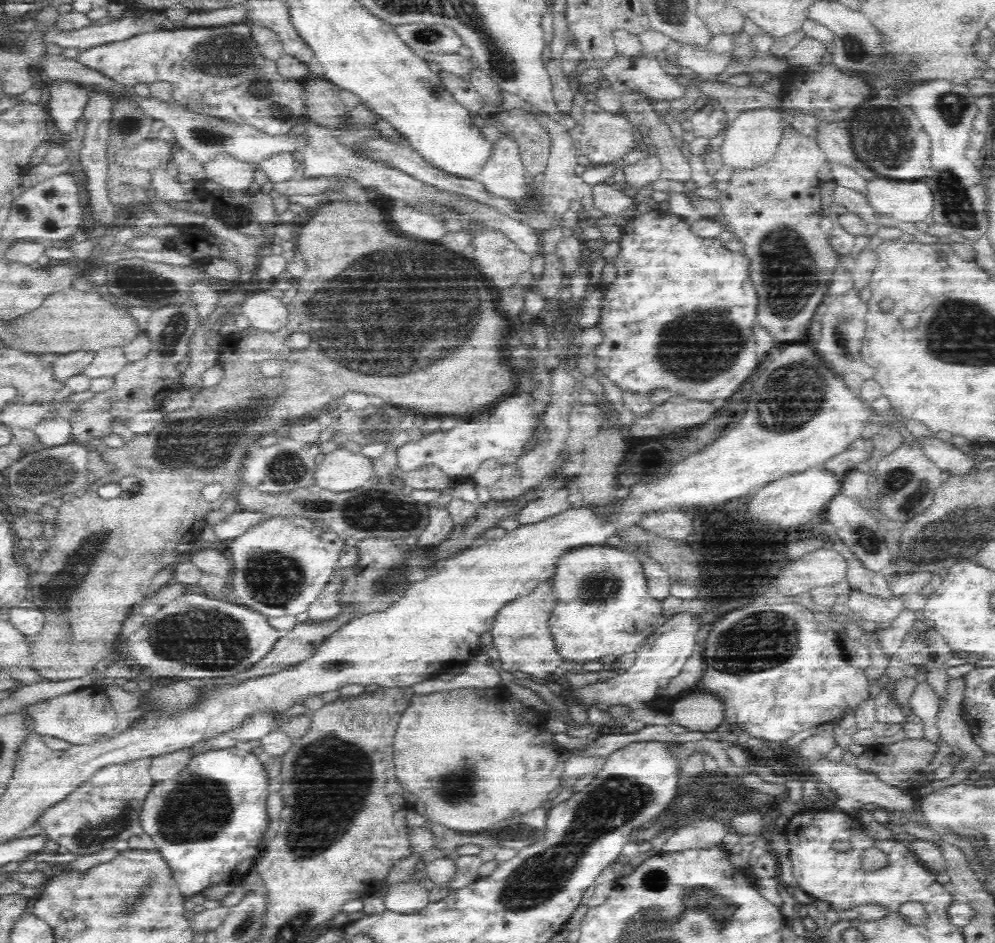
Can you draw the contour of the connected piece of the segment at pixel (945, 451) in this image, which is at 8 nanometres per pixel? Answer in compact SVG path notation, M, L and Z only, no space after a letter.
M938 438L930 440L920 440L924 445L924 451L928 457L938 465L944 472L949 472L951 476L966 476L974 472L975 459L973 453L964 453L954 447L950 441L942 441Z

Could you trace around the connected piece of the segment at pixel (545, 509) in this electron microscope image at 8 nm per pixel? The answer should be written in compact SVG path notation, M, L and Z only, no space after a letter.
M564 486L552 495L538 496L533 501L526 502L515 517L521 526L536 524L540 520L546 520L546 518L570 508L566 498L568 498L568 491Z

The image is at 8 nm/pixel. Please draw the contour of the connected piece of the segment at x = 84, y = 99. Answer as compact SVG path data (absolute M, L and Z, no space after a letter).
M50 82L49 87L51 100L46 109L48 118L54 124L58 134L72 135L76 122L84 116L89 101L88 91L77 88L72 83Z

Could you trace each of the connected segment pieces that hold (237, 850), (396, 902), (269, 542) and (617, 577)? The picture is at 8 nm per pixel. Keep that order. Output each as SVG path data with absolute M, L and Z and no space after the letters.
M222 747L221 749L210 749L206 752L196 754L192 760L188 763L188 766L178 774L178 776L171 779L160 781L149 790L145 801L143 802L140 812L140 826L143 828L143 833L146 836L152 838L152 842L156 844L157 853L166 861L166 864L171 870L173 880L178 883L180 893L186 899L194 896L194 894L201 893L203 890L216 884L230 884L230 886L240 884L242 878L236 878L240 874L248 874L250 870L253 870L256 860L262 854L262 840L264 834L270 830L272 822L270 822L270 814L268 814L268 808L266 808L266 798L268 798L268 771L264 767L263 761L259 756L252 753L252 751L238 750L237 747Z
M408 881L390 887L384 894L385 910L400 914L414 914L428 903L428 890L414 881Z
M278 517L264 522L244 535L236 538L224 550L233 562L232 592L234 601L244 605L262 616L282 618L282 616L296 616L300 612L307 612L308 607L316 602L332 580L332 571L338 567L339 554L344 542L334 532L324 532L315 526L315 522L305 517Z
M610 546L582 548L560 560L555 580L558 610L552 614L552 631L563 661L583 664L602 661L607 655L620 657L638 650L657 628L656 621L662 613L661 603L649 596L641 564L626 552Z

